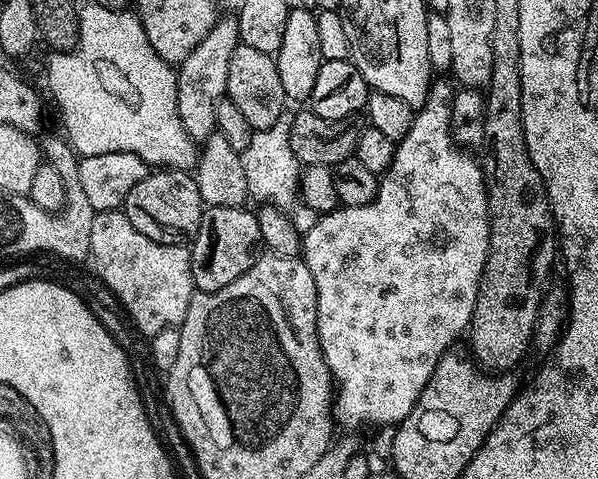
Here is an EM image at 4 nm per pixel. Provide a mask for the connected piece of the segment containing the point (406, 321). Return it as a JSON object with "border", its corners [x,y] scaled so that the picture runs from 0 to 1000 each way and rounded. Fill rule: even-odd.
{"border":[[[726,173],[722,182],[719,182],[717,203],[712,205],[711,219],[701,228],[696,240],[692,240],[687,271],[682,280],[679,280],[679,284],[674,286],[674,290],[662,294],[664,311],[661,313],[661,330],[654,338],[654,347],[649,351],[649,355],[645,355],[635,370],[634,382],[630,386],[630,409],[625,413],[625,418],[614,430],[587,430],[585,434],[565,430],[554,443],[545,443],[542,447],[532,449],[528,457],[525,457],[530,461],[527,461],[525,468],[518,472],[517,486],[513,482],[508,486],[503,505],[503,524],[500,528],[502,541],[510,545],[513,564],[520,564],[520,580],[527,580],[527,605],[530,608],[530,712],[537,724],[540,747],[550,766],[550,779],[554,779],[557,785],[557,797],[560,804],[560,825],[557,829],[557,875],[565,896],[610,894],[615,889],[615,885],[652,885],[652,889],[662,889],[669,885],[672,877],[677,877],[681,873],[681,864],[687,864],[687,856],[694,848],[694,839],[701,831],[701,823],[707,823],[707,806],[714,806],[714,797],[721,789],[721,781],[727,781],[727,764],[734,764],[734,756],[744,745],[746,735],[753,733],[753,729],[759,724],[758,710],[768,708],[769,701],[773,708],[773,704],[779,699],[784,676],[791,668],[794,630],[798,628],[798,616],[804,603],[804,574],[808,572],[811,549],[818,537],[818,407],[811,395],[809,349],[806,349],[803,340],[796,342],[796,338],[791,336],[788,328],[784,328],[789,324],[786,324],[779,311],[768,309],[764,299],[758,294],[754,230],[751,228],[751,219],[758,215],[758,194],[761,184],[756,173],[751,175]],[[721,438],[747,438],[747,451],[758,451],[758,455],[764,459],[764,463],[761,463],[761,472],[754,468],[754,476],[764,476],[764,484],[761,484],[761,493],[764,493],[764,497],[761,497],[761,505],[754,505],[754,509],[764,509],[764,522],[754,522],[754,526],[761,526],[754,539],[764,539],[764,543],[754,543],[754,547],[751,547],[751,530],[747,530],[747,539],[744,539],[744,526],[751,526],[751,505],[744,505],[744,497],[741,497],[741,505],[737,505],[737,497],[731,497],[731,489],[727,489],[727,497],[721,497],[721,493],[724,493],[724,489],[717,484],[717,447],[721,447]]]}

